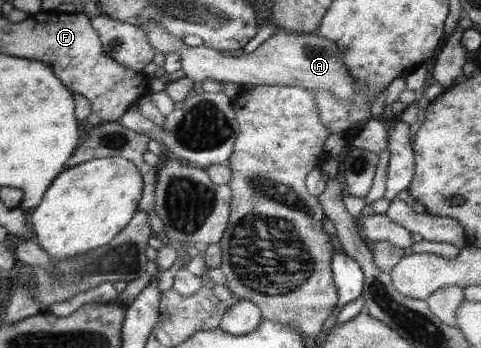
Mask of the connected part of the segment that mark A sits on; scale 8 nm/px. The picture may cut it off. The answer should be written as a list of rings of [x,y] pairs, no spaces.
[[[142,23],[140,28],[146,30],[148,42],[154,46],[155,53],[176,52],[180,54],[181,68],[186,78],[195,81],[214,79],[219,82],[237,83],[255,86],[284,85],[301,87],[306,90],[330,90],[340,100],[350,100],[352,90],[356,86],[356,79],[347,73],[344,61],[344,51],[338,49],[336,43],[320,37],[320,35],[306,33],[292,33],[292,31],[278,30],[266,39],[250,54],[227,54],[208,46],[192,47],[186,45],[184,39],[176,39],[166,33],[158,23]]]

